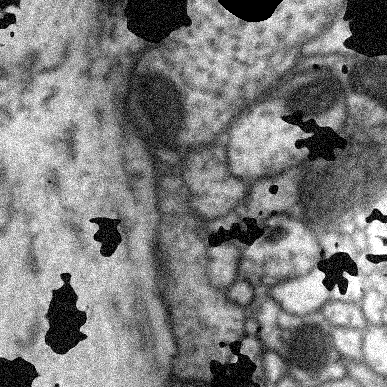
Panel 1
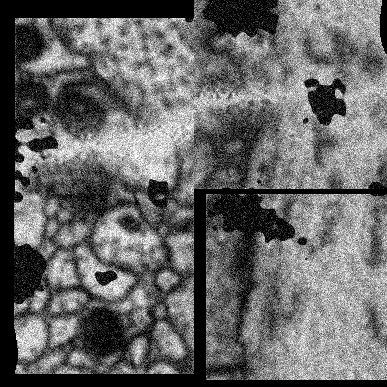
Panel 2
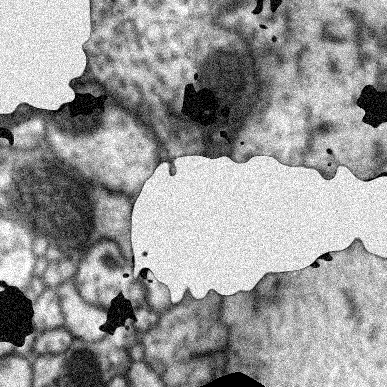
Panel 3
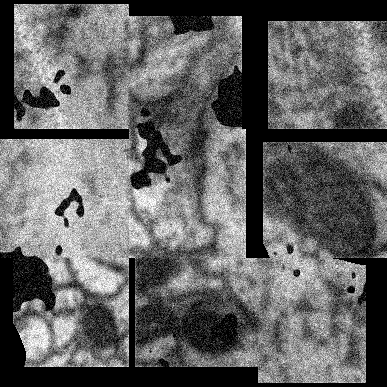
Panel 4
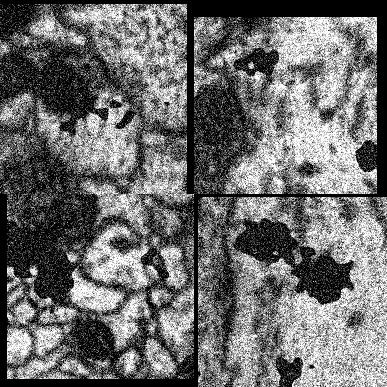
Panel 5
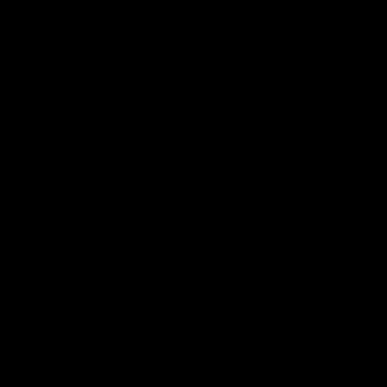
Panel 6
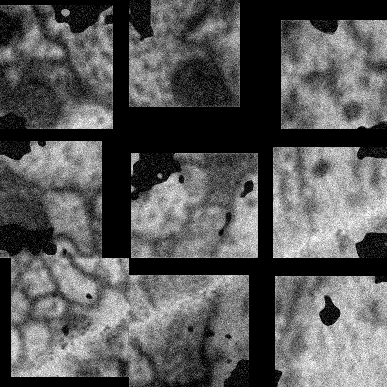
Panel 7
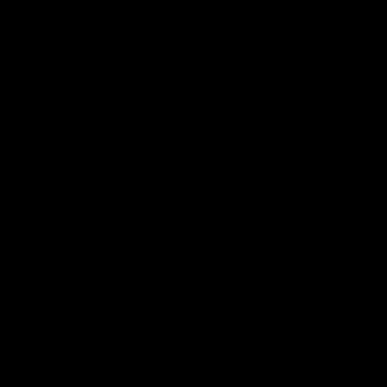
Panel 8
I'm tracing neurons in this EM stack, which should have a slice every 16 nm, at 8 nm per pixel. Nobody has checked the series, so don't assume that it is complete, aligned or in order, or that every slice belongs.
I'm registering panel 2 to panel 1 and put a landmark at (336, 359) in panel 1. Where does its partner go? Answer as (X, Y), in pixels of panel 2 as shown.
(75, 346)

